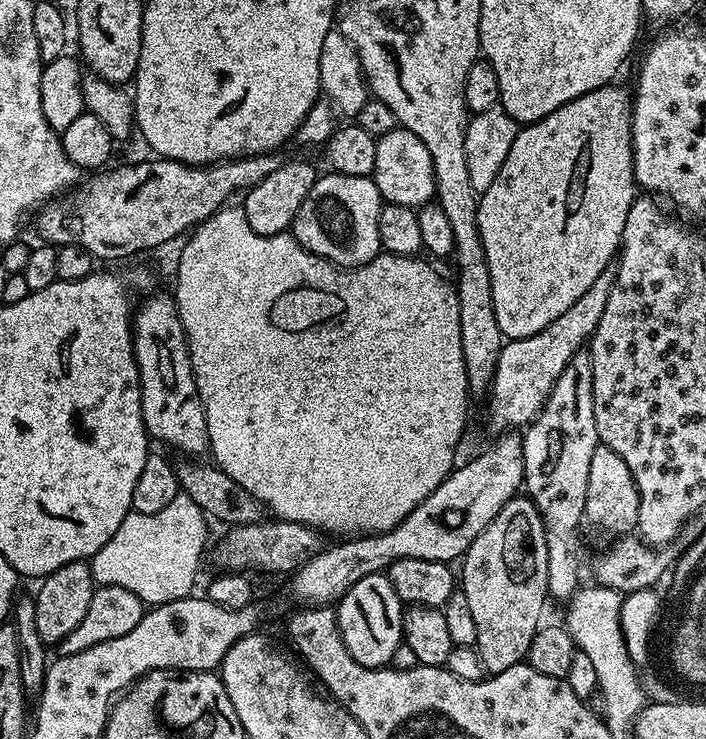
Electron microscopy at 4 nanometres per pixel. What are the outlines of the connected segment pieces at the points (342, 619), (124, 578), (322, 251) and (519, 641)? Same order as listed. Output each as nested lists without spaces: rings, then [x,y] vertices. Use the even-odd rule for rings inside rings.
[[[384,572],[370,574],[362,578],[362,582],[354,582],[354,586],[350,586],[335,605],[334,611],[336,628],[354,662],[367,668],[391,665],[394,650],[402,643],[404,635],[404,608]]]
[[[180,493],[158,514],[128,512],[102,550],[91,557],[97,585],[122,586],[148,606],[182,600],[193,593],[208,538],[208,518],[189,495]]]
[[[329,171],[327,175],[317,175],[314,186],[310,186],[310,194],[306,194],[302,206],[298,206],[298,214],[294,214],[290,234],[307,252],[313,252],[341,270],[355,270],[369,264],[382,252],[378,234],[382,207],[380,191],[371,176],[343,176],[334,171]]]
[[[527,498],[506,502],[506,506],[493,518],[490,526],[486,526],[486,530],[482,530],[478,538],[474,538],[462,557],[463,564],[462,591],[466,594],[466,602],[470,602],[470,614],[474,617],[476,653],[482,660],[485,673],[510,670],[510,666],[521,663],[527,657],[532,639],[542,627],[540,615],[544,612],[544,603],[549,603],[550,600],[546,574],[546,530],[536,503]]]

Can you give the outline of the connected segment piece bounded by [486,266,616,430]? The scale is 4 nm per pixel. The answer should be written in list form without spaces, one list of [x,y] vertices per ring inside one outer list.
[[[615,267],[602,270],[602,274],[598,274],[598,282],[594,282],[594,286],[590,286],[590,290],[586,290],[586,294],[582,294],[582,298],[578,298],[578,302],[574,302],[574,306],[570,306],[570,310],[566,310],[562,318],[550,322],[546,330],[538,330],[538,334],[521,340],[508,340],[505,343],[504,349],[498,354],[498,366],[494,370],[492,386],[486,397],[488,420],[494,427],[504,428],[500,430],[520,430],[531,424],[533,418],[540,413],[550,390],[554,390],[554,382],[558,382],[558,374],[566,370],[572,355],[581,351],[582,346],[587,345],[596,332],[598,322],[602,318],[602,310],[606,310],[606,302],[610,298],[615,277]]]

